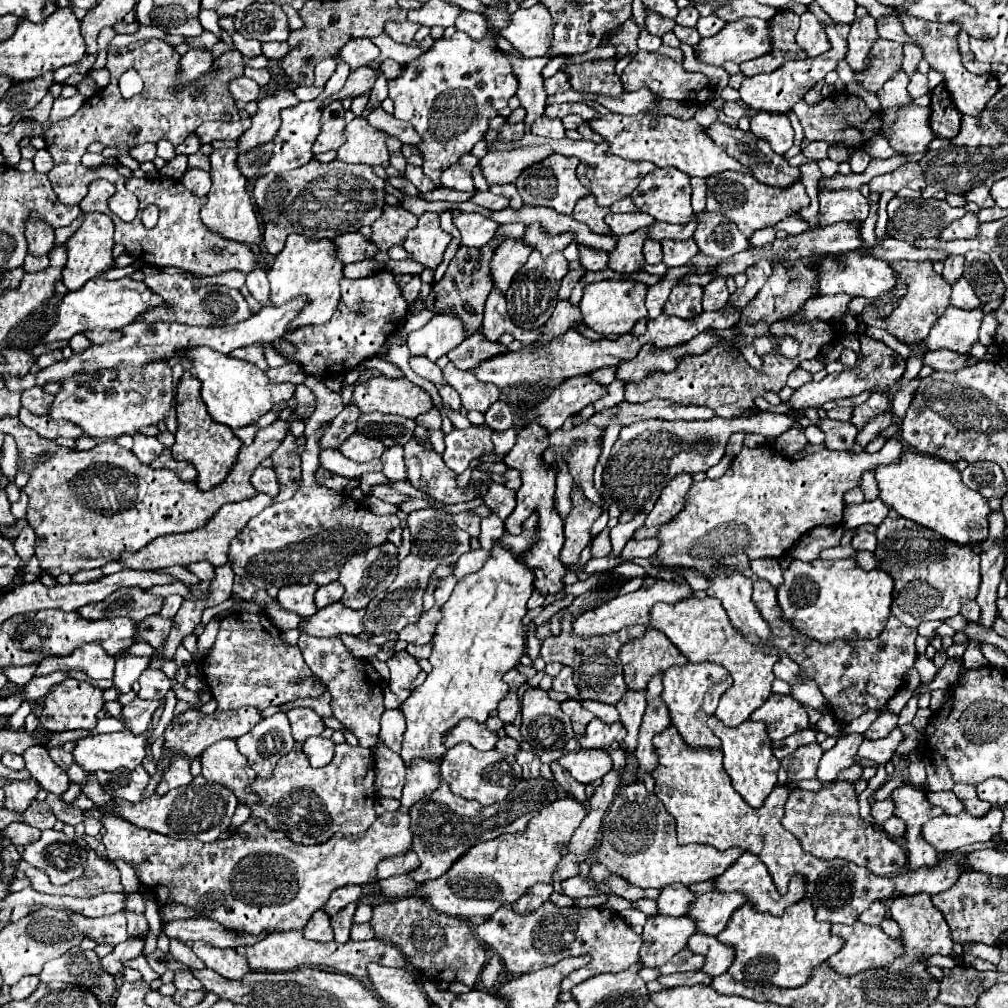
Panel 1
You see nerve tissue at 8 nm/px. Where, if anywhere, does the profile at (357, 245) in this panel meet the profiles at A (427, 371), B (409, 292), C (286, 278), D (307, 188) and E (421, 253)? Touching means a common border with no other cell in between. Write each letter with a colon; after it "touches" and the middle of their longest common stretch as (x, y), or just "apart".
A: apart
B: apart
C: touches (335, 254)
D: touches (344, 233)
E: apart

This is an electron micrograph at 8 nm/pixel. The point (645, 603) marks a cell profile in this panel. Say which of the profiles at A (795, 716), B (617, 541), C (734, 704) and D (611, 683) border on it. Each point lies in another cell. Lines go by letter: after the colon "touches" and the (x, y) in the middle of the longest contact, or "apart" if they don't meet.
A: apart
B: apart
C: touches (664, 602)
D: touches (601, 634)

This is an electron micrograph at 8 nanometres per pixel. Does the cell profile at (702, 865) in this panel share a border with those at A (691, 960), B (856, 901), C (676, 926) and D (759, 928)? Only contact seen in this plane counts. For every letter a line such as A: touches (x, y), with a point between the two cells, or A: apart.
A: apart
B: touches (691, 843)
C: apart
D: apart

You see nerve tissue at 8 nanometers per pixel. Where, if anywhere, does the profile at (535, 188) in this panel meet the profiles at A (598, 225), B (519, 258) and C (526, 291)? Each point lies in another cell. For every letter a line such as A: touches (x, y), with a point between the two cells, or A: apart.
A: touches (577, 200)
B: apart
C: apart

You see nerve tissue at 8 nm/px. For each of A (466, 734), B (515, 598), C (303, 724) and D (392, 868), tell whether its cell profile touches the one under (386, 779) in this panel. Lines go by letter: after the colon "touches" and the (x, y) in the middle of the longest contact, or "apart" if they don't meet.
A: apart
B: touches (401, 758)
C: apart
D: apart

